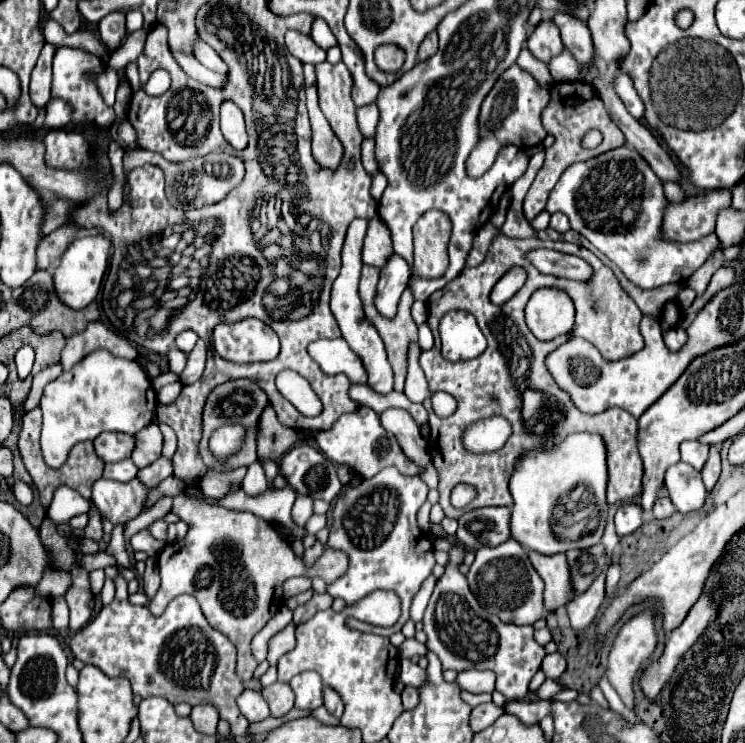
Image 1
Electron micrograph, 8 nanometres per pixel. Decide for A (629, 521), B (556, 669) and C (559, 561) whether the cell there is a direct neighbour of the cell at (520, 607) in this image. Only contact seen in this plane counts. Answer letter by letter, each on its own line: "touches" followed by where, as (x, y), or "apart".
A: apart
B: apart
C: touches (540, 578)

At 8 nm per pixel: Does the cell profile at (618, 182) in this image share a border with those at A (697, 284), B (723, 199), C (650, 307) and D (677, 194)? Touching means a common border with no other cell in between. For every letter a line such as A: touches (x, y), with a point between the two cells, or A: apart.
A: touches (695, 271)
B: touches (678, 240)
C: touches (644, 287)
D: touches (664, 193)

